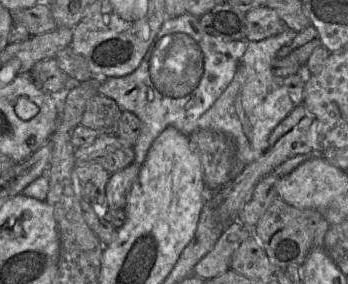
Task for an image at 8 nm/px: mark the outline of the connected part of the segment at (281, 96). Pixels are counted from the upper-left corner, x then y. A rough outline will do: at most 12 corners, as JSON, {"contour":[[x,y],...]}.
{"contour":[[287,28],[249,41],[197,122],[232,139],[231,180],[296,106],[272,71]]}

